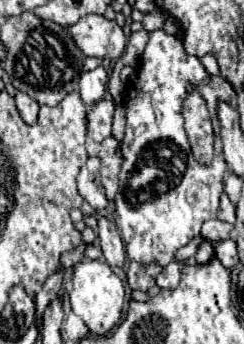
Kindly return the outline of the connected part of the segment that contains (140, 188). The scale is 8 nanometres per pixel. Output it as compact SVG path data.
M163 29L149 33L149 41L145 53L139 61L135 75L125 85L125 111L127 111L127 129L125 141L121 147L123 163L119 173L119 193L115 197L115 223L121 231L121 239L125 243L125 251L129 259L151 263L157 261L159 265L167 265L175 261L173 253L179 247L185 247L193 237L199 235L201 225L207 219L217 219L219 209L219 195L223 191L223 177L227 173L227 163L221 151L221 137L219 137L219 121L215 121L215 155L211 165L201 165L191 151L183 129L181 117L181 103L187 97L187 85L201 87L203 81L209 77L205 67L197 57L189 57L183 49L181 39L177 35L169 35Z

